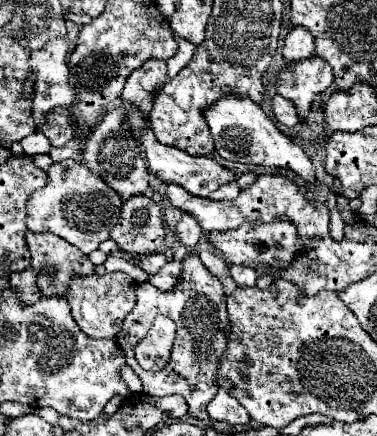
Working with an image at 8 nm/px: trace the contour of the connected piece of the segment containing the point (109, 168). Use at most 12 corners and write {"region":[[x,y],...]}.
{"region":[[124,110],[108,112],[88,138],[52,148],[78,160],[124,202],[148,188],[144,152]]}

